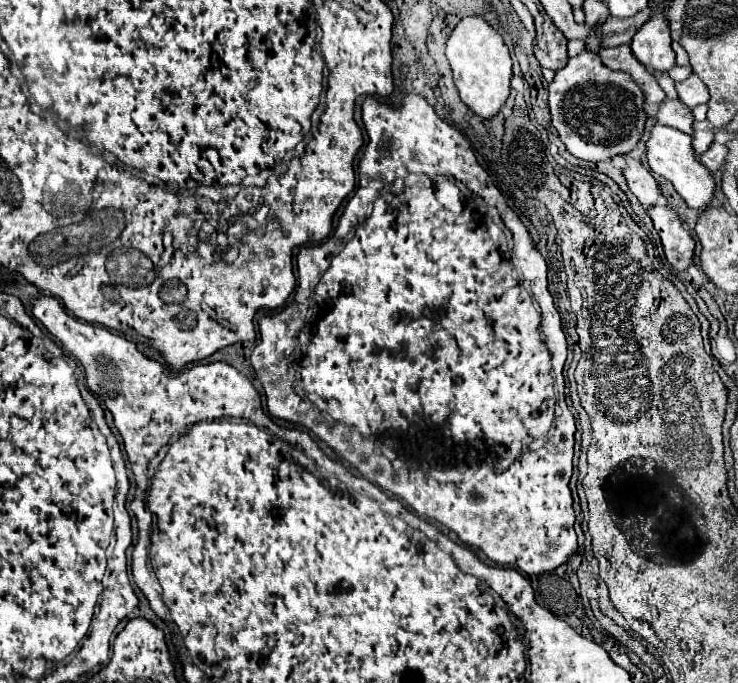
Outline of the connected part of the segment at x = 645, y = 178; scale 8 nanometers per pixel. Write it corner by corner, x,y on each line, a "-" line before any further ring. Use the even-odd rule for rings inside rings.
625,157
625,159
627,159
627,165
623,169
623,175
627,179
631,193
639,199
643,209
653,207
657,203
657,199
661,197
661,191
659,191
655,177
641,165
641,161
631,159
631,157

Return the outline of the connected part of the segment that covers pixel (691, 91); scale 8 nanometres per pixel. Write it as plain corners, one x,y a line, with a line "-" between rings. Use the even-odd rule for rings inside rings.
691,73
689,79
677,83
677,91
679,91
679,99
685,105
689,105
691,109
695,105
701,105
701,103
709,101
709,91
707,91
707,87
703,85
703,81
695,73

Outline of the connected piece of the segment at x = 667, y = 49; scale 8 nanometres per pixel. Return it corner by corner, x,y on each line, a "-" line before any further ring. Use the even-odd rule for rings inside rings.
653,13
653,17
635,33
631,41
631,53
647,69
671,71
675,67
675,53
671,49
671,35
665,17

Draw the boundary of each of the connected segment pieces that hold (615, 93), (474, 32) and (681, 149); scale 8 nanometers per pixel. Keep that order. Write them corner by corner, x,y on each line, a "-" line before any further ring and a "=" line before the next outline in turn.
581,51
549,83
551,123
567,151
585,161
605,161
635,149
645,129
645,95
629,73
609,69
597,53
=
479,15
463,17
447,39
447,59
453,69
453,79
459,89
461,101
477,115
489,119
499,113
509,97
511,57
503,37
493,29
487,19
=
655,125
651,129
651,137
647,139
647,159
649,159
649,167
657,175
671,181
675,191
685,199
685,203
689,207
693,207
693,209
709,207
709,203
713,201
713,193
715,193
715,179
713,179
711,171
697,159
689,135
673,129
673,127

